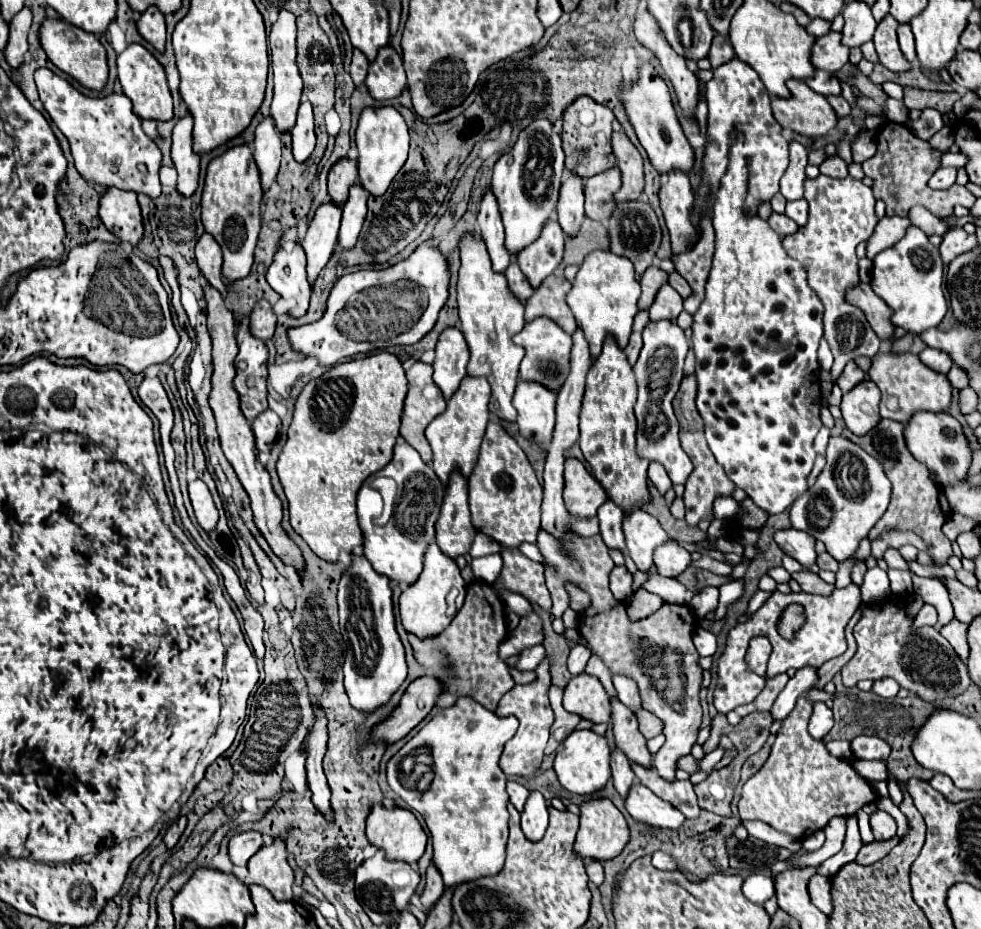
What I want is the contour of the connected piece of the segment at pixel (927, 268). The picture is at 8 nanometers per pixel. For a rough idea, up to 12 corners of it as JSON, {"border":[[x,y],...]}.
{"border":[[909,226],[873,260],[871,288],[911,334],[941,324],[943,262]]}

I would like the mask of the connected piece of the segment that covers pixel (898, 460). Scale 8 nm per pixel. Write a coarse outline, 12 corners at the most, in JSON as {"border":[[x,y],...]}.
{"border":[[903,424],[843,436],[881,460],[893,488],[869,532],[915,532],[935,562],[953,554],[943,488],[907,450]]}

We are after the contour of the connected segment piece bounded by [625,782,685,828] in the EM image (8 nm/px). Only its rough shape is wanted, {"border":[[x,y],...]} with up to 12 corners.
{"border":[[639,782],[625,808],[635,820],[679,828],[685,816]]}

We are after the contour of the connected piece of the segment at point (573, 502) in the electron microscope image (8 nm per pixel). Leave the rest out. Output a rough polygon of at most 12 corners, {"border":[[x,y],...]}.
{"border":[[577,458],[565,460],[567,510],[593,518],[607,494]]}

